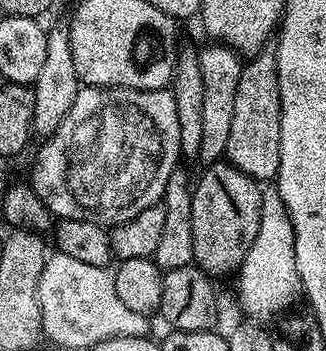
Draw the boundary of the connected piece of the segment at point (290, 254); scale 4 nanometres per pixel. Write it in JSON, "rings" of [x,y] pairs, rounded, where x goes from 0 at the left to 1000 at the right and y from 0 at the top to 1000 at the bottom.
{"rings":[[[807,536],[798,658],[785,658],[785,681],[773,681],[773,704],[761,704],[761,726],[748,726],[748,749],[742,764],[727,769],[727,789],[730,858],[767,909],[850,906],[899,872],[890,866],[911,846],[929,843],[926,798],[908,772],[908,692],[896,624],[871,590],[871,567],[859,567],[850,536]]]}

